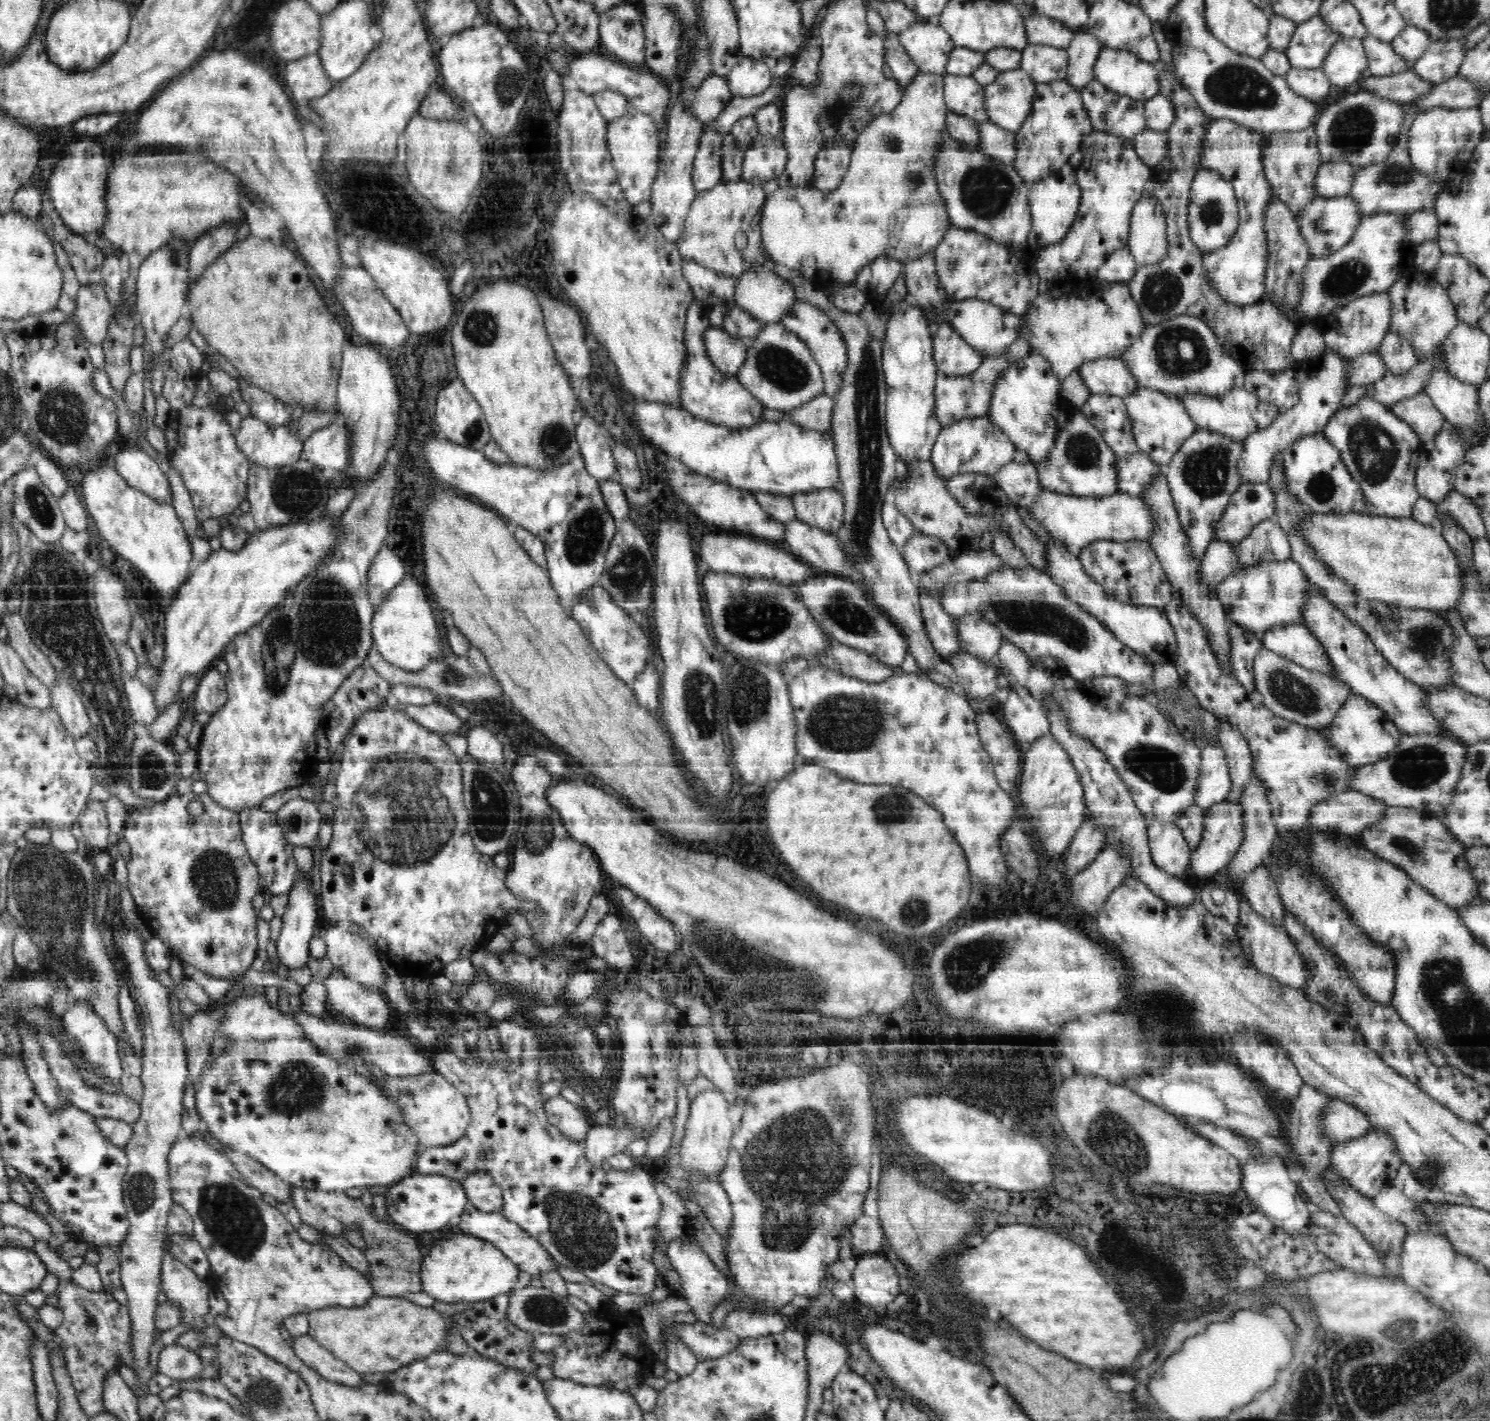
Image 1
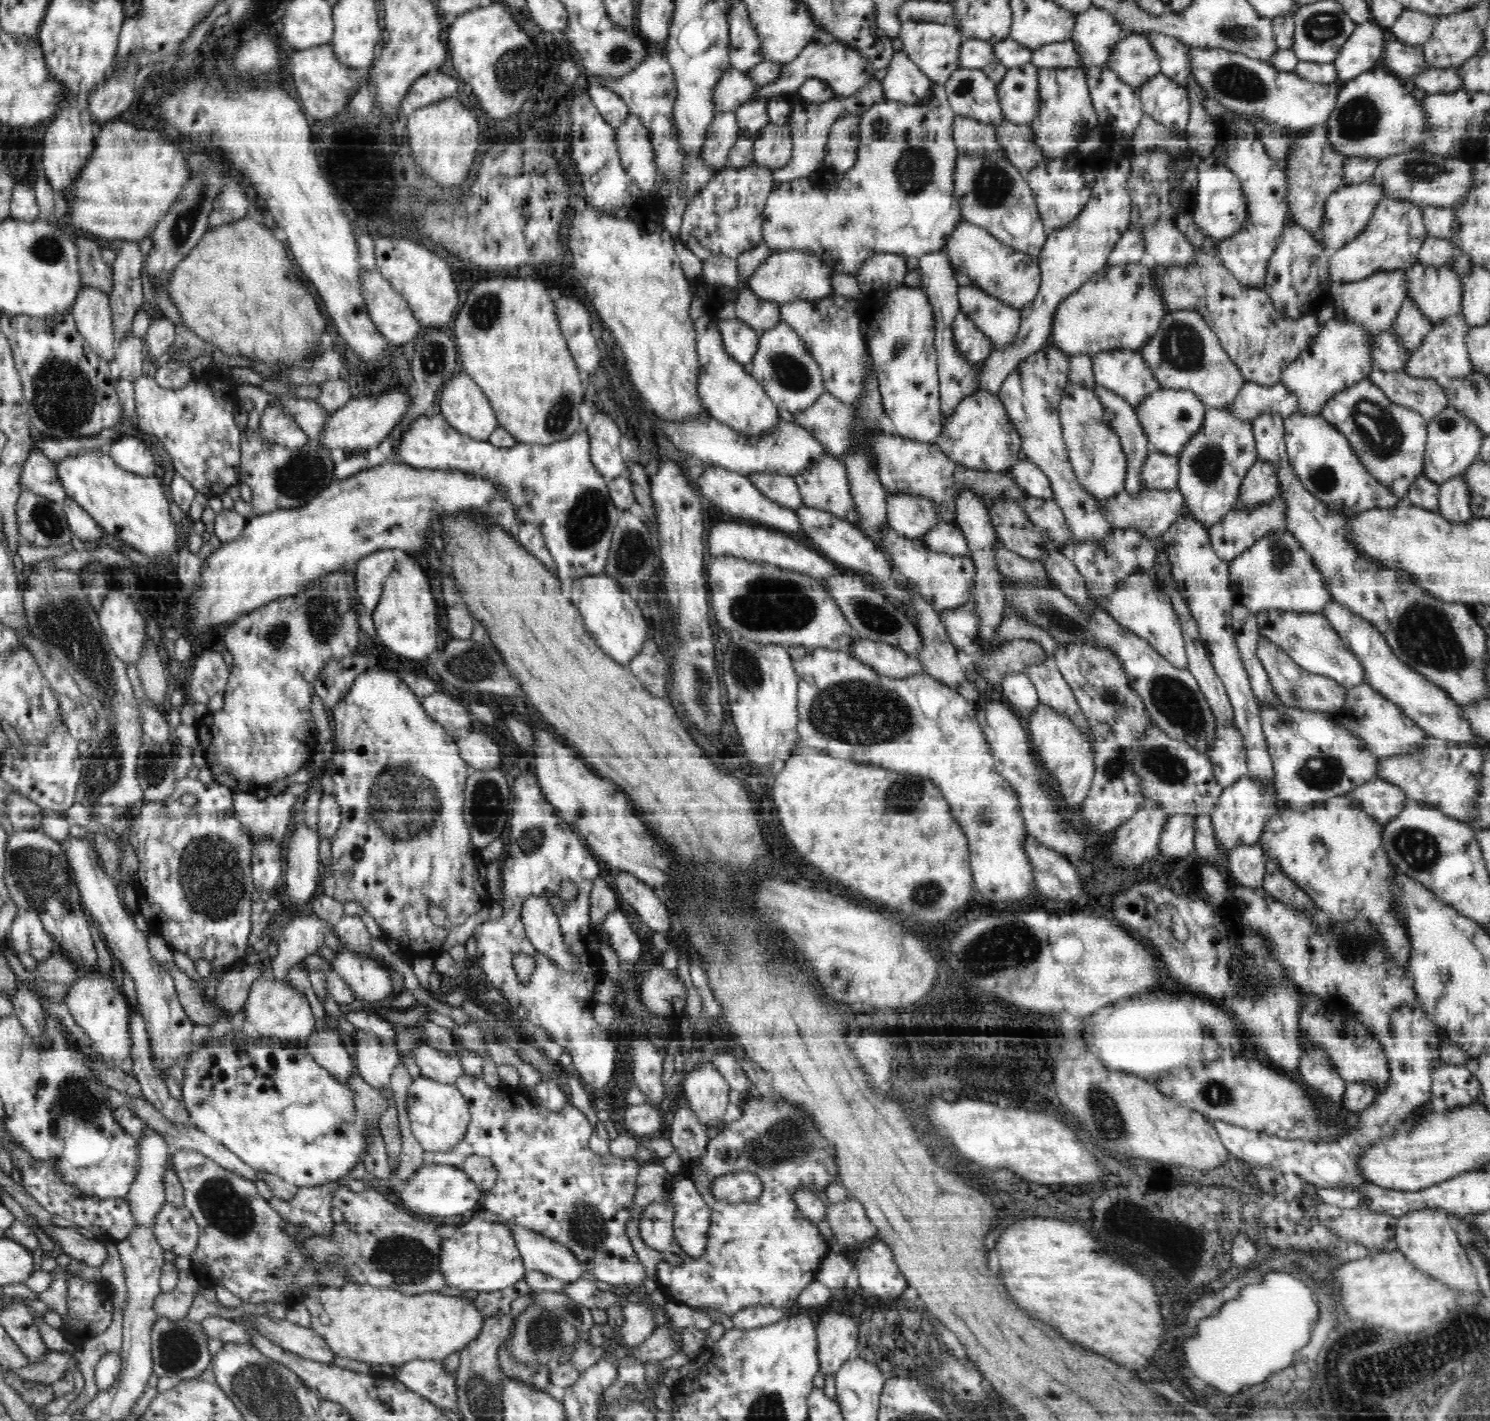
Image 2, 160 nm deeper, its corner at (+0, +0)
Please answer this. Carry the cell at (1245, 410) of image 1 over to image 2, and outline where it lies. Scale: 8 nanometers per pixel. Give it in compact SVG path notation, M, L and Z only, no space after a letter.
M1247 381L1227 408L1242 421L1250 423L1258 414L1268 411L1286 418L1298 410L1298 397L1282 382L1262 385Z

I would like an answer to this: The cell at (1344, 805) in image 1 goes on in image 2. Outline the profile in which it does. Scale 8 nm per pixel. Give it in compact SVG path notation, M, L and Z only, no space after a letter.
M1374 778L1357 786L1346 794L1346 798L1354 802L1357 810L1362 810L1367 818L1376 819L1382 825L1398 816L1408 799L1398 787L1391 786L1380 778Z

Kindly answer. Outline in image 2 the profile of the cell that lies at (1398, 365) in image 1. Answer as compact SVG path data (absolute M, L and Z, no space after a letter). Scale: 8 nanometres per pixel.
M1406 298L1391 327L1391 332L1405 352L1414 352L1421 347L1431 329L1431 324L1419 314L1415 304Z

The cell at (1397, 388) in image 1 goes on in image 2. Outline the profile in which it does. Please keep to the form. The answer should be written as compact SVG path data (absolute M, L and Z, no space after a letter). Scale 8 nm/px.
M1461 312L1453 314L1442 322L1432 326L1431 331L1425 337L1421 347L1412 352L1408 362L1406 362L1406 373L1412 377L1422 377L1424 379L1438 380L1442 375L1451 377L1463 377L1473 372L1470 353L1468 353L1467 337L1471 326L1466 323Z

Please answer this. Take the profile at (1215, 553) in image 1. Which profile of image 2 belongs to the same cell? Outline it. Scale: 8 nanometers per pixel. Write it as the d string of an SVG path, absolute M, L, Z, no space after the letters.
M1280 495L1272 504L1264 504L1264 506L1256 508L1250 514L1245 514L1241 510L1233 510L1232 508L1215 525L1209 528L1209 534L1216 555L1223 562L1230 564L1236 556L1242 554L1248 548L1252 548L1268 532L1284 529L1286 526L1286 518L1283 516L1282 495Z

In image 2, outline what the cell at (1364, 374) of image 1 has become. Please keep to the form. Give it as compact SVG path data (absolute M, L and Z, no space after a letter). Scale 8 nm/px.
M1391 328L1382 331L1374 338L1374 347L1371 349L1371 370L1397 371L1404 369L1412 352L1405 352L1396 341Z

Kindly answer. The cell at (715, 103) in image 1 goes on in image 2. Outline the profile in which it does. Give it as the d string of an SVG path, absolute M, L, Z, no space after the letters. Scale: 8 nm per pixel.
M730 68L718 80L713 93L714 109L716 113L724 111L732 111L748 103L753 99L755 93L760 91L760 87L756 87L746 72Z

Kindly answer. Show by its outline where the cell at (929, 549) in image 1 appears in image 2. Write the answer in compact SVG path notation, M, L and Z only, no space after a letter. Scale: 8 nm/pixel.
M938 523L922 536L922 544L926 551L936 554L969 556L970 551L962 529L954 523Z

